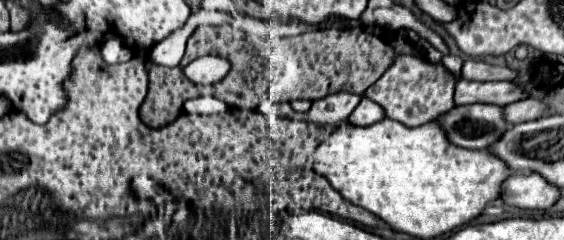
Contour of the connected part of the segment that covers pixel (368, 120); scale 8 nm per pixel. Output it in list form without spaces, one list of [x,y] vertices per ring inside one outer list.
[[[362,96],[360,104],[354,108],[354,112],[350,114],[350,120],[352,124],[360,124],[360,126],[368,126],[368,124],[374,124],[378,120],[382,120],[386,114],[384,114],[384,108],[372,100],[368,100],[366,96]]]

